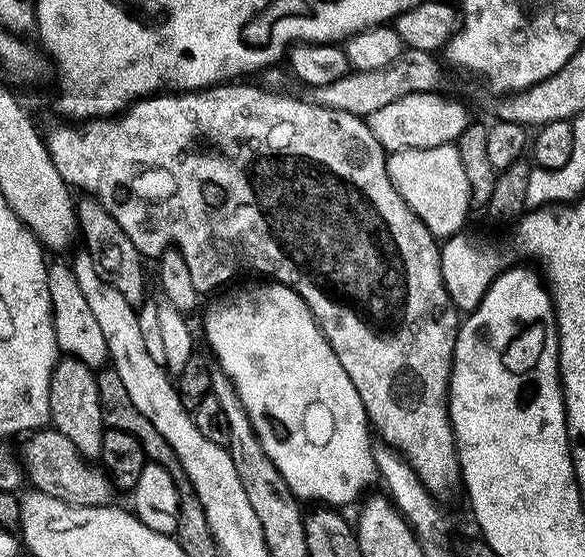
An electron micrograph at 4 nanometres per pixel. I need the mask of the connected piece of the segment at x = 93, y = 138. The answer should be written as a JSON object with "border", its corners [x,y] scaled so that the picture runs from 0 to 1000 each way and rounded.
{"border":[[[376,151],[332,165],[274,165],[263,172],[241,176],[226,183],[224,189],[202,208],[178,208],[144,217],[140,223],[118,223],[125,226],[91,228],[87,235],[77,241],[79,262],[87,276],[91,294],[96,296],[97,307],[104,312],[104,321],[115,327],[115,332],[126,338],[130,343],[133,343],[133,339],[142,341],[135,345],[164,355],[179,373],[179,381],[186,381],[193,388],[193,395],[200,395],[200,404],[214,415],[214,424],[221,424],[221,431],[227,431],[227,445],[234,445],[234,452],[244,458],[246,465],[270,465],[280,449],[292,443],[306,449],[309,460],[316,460],[316,476],[323,479],[323,496],[330,496],[330,517],[337,517],[337,524],[342,531],[354,531],[359,521],[368,521],[373,513],[385,512],[393,499],[405,497],[415,485],[415,470],[422,478],[431,478],[431,481],[443,490],[443,496],[448,496],[451,501],[479,506],[506,521],[515,531],[515,539],[521,539],[521,546],[530,553],[532,564],[538,571],[538,580],[549,589],[556,610],[562,610],[562,618],[569,625],[576,646],[583,646],[583,661],[590,661],[590,668],[597,668],[597,682],[603,682],[603,697],[610,697],[610,704],[617,711],[617,725],[627,741],[629,759],[638,763],[639,777],[646,781],[646,785],[650,779],[650,783],[655,785],[650,788],[653,788],[660,799],[687,815],[689,824],[701,833],[706,840],[706,847],[713,847],[713,855],[723,864],[726,876],[740,889],[745,901],[764,905],[764,899],[776,890],[778,878],[783,882],[788,873],[785,810],[778,806],[778,776],[771,768],[771,745],[768,741],[771,645],[778,639],[778,619],[781,618],[781,603],[785,601],[785,589],[788,583],[788,564],[786,558],[778,555],[774,544],[771,544],[771,533],[761,517],[761,503],[754,496],[754,474],[750,472],[752,436],[737,422],[733,409],[726,409],[726,402],[720,393],[696,372],[692,359],[685,359],[679,338],[672,338],[672,330],[662,314],[663,271],[656,269],[653,259],[643,251],[638,244],[638,237],[629,230],[622,214],[612,212],[610,206],[598,205],[597,201],[564,197],[559,190],[545,190],[535,180],[525,178],[523,183],[521,178],[503,176],[497,169],[477,169],[484,165],[470,158],[451,158],[443,151],[438,151],[438,154],[409,153],[415,151]]]}

